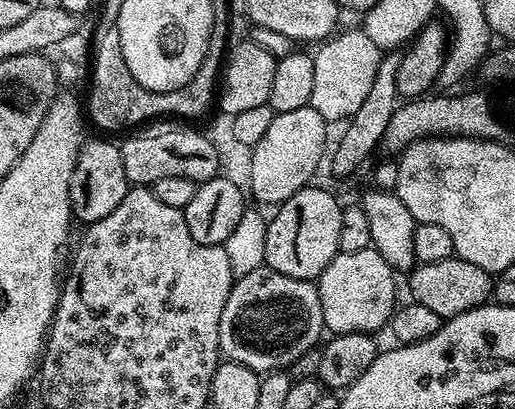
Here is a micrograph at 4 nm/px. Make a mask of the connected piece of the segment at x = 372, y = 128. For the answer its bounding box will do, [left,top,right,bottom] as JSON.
[331,50,401,175]

